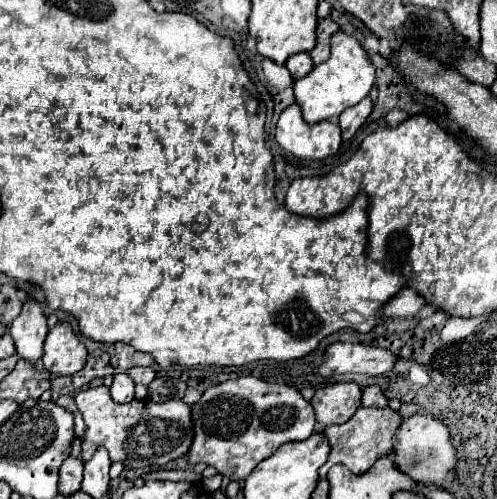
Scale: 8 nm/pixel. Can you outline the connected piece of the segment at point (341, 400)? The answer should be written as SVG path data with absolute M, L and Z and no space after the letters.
M340 382L318 388L310 400L316 412L316 420L322 426L344 424L358 410L360 394L360 386L354 382Z

